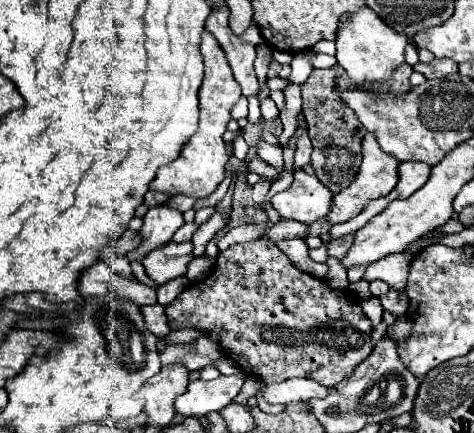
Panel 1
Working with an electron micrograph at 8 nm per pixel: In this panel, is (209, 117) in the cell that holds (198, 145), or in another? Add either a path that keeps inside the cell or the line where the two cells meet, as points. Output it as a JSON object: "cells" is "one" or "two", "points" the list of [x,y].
{"cells":"one","points":[[206,131]]}

